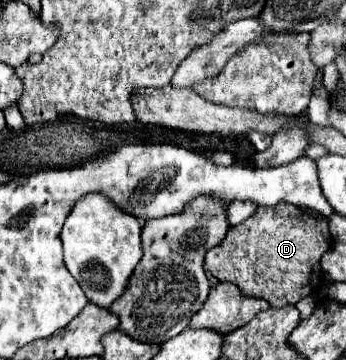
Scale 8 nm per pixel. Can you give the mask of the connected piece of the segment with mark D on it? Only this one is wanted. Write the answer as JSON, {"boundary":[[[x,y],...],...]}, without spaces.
{"boundary":[[[288,203],[258,207],[256,215],[228,229],[226,239],[206,253],[206,269],[222,283],[234,283],[246,297],[268,299],[270,307],[296,305],[320,287],[320,257],[330,249],[328,217],[312,215]]]}

